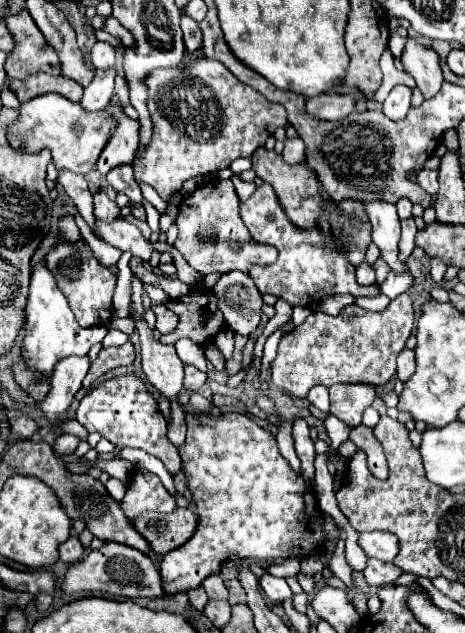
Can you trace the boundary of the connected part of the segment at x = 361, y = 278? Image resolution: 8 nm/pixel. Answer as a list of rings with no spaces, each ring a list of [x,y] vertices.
[[[362,262],[358,268],[356,268],[356,282],[360,286],[370,286],[376,282],[376,274],[374,274],[374,268],[368,266],[366,262]]]

